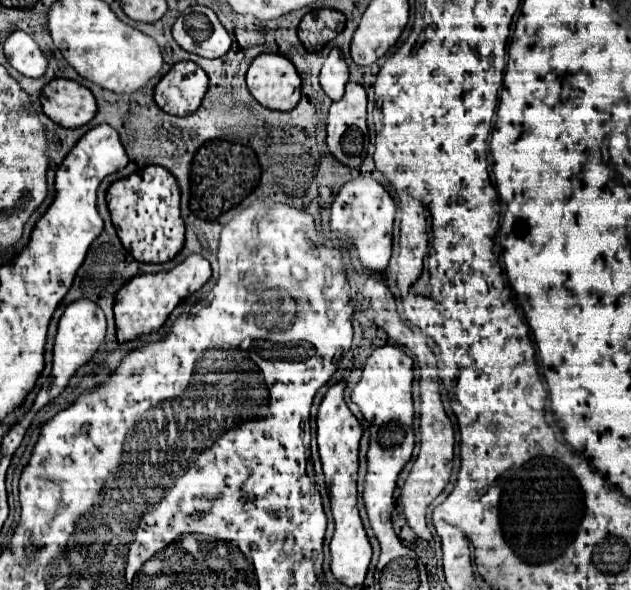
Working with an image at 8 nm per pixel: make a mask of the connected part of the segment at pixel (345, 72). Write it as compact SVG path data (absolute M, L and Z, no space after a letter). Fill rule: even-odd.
M331 48L323 68L321 68L321 88L331 100L339 100L343 96L345 84L349 80L349 68L341 56L339 48Z

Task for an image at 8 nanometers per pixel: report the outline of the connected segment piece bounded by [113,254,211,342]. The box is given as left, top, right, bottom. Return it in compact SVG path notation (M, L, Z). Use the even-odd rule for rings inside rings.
M191 254L179 266L165 270L165 272L133 276L133 280L129 284L125 284L125 288L121 288L121 292L117 292L117 300L113 306L115 324L117 324L117 340L127 342L137 336L159 330L165 324L171 310L183 298L187 298L189 294L199 290L209 278L211 278L211 266L201 254Z

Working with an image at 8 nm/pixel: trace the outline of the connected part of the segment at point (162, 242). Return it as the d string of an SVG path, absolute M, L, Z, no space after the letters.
M145 166L143 170L113 182L107 190L107 206L121 244L137 262L161 264L183 248L185 226L179 212L179 186L165 168Z

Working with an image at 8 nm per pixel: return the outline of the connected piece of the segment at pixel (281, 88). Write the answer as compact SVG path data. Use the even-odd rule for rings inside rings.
M259 54L247 70L247 88L253 98L269 110L293 110L301 98L301 78L293 62L281 54Z

